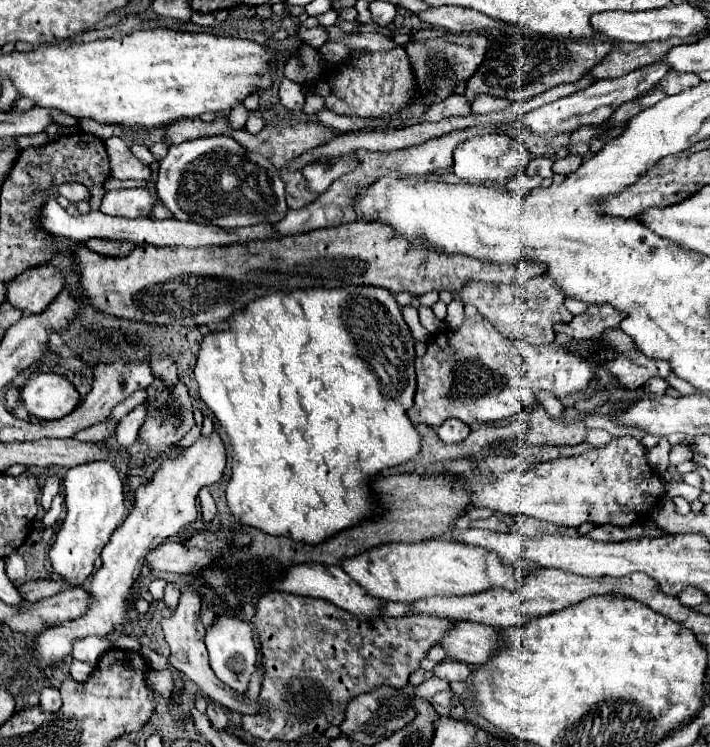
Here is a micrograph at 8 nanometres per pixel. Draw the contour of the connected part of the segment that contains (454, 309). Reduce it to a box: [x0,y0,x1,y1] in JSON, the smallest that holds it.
[445,294,463,330]

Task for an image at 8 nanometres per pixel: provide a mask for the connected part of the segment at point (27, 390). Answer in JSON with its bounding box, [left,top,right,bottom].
[21,374,81,420]

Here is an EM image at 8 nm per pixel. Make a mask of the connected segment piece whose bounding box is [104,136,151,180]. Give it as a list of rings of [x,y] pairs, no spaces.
[[[116,136],[104,141],[106,152],[109,157],[110,175],[119,180],[129,180],[129,178],[143,178],[147,180],[151,176],[151,168],[139,158],[133,156],[126,143]]]

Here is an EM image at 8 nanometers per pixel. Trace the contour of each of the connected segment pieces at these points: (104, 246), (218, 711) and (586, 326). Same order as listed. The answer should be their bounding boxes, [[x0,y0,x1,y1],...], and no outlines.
[[85,238,125,256],[207,704,227,730],[555,304,627,340]]

